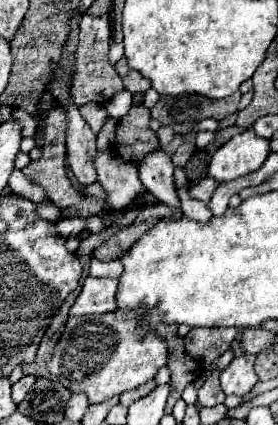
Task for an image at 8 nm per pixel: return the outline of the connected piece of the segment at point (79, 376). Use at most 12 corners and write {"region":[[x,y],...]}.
{"region":[[119,310],[69,318],[47,370],[89,404],[167,364]]}

